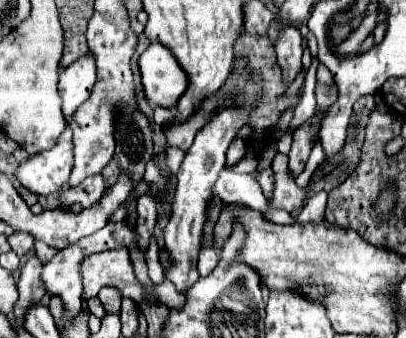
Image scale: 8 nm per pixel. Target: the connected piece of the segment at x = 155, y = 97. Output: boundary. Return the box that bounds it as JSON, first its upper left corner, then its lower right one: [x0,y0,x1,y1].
[139,42,189,108]

